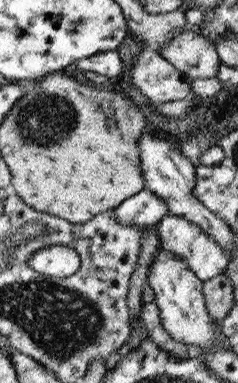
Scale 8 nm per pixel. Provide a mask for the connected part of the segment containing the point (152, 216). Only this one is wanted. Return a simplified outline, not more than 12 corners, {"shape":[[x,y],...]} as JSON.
{"shape":[[144,189],[114,211],[122,227],[143,229],[161,220],[167,206]]}

